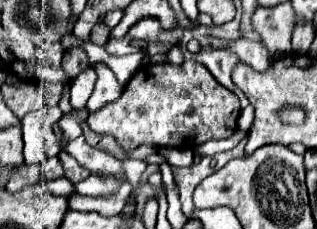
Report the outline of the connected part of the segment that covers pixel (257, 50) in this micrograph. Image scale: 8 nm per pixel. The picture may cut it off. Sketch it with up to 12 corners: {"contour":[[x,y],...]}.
{"contour":[[210,36],[213,47],[228,46],[242,63],[266,71],[272,57],[262,43]]}

